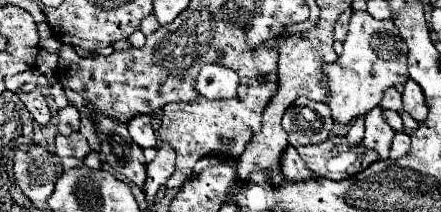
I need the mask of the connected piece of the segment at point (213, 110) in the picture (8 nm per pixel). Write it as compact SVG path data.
M243 78L237 96L231 100L205 100L203 96L195 102L173 102L163 110L159 138L173 146L177 152L177 166L173 176L167 180L167 188L179 188L191 174L193 166L201 156L213 152L227 152L229 156L241 156L247 142L255 132L261 130L261 116L269 100L277 92L277 78L261 82L259 78Z

